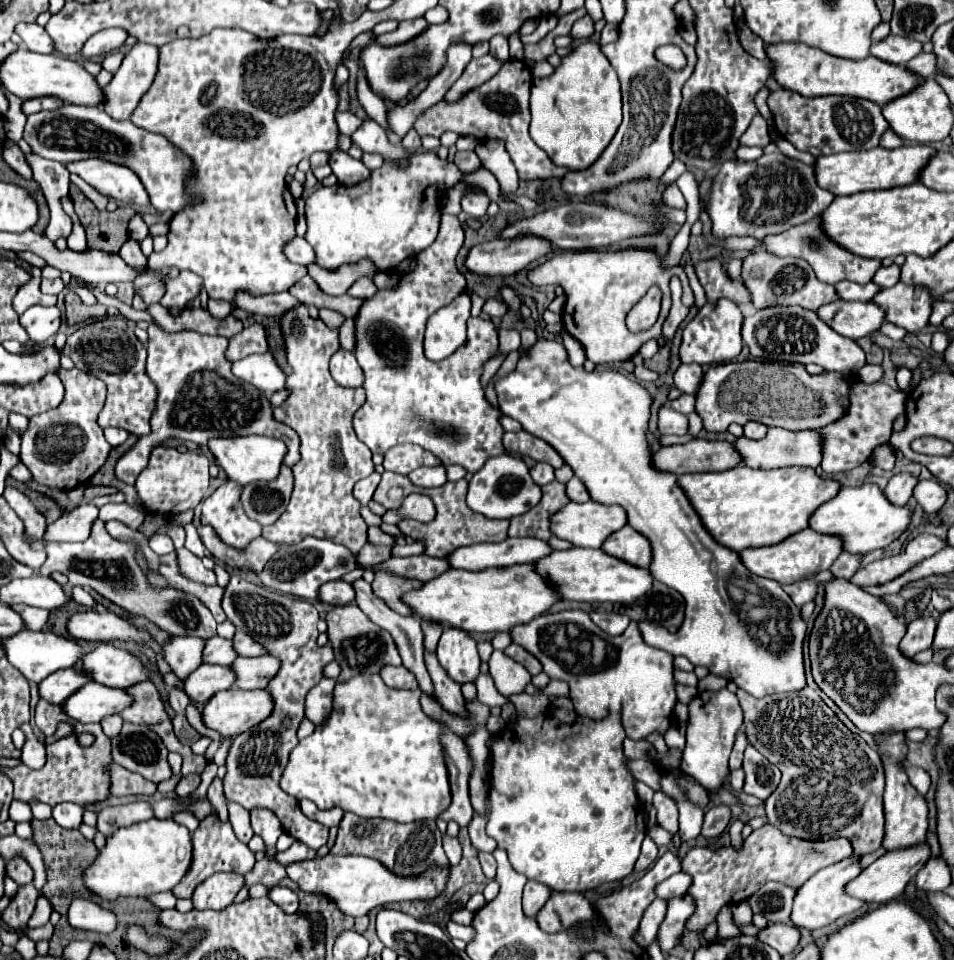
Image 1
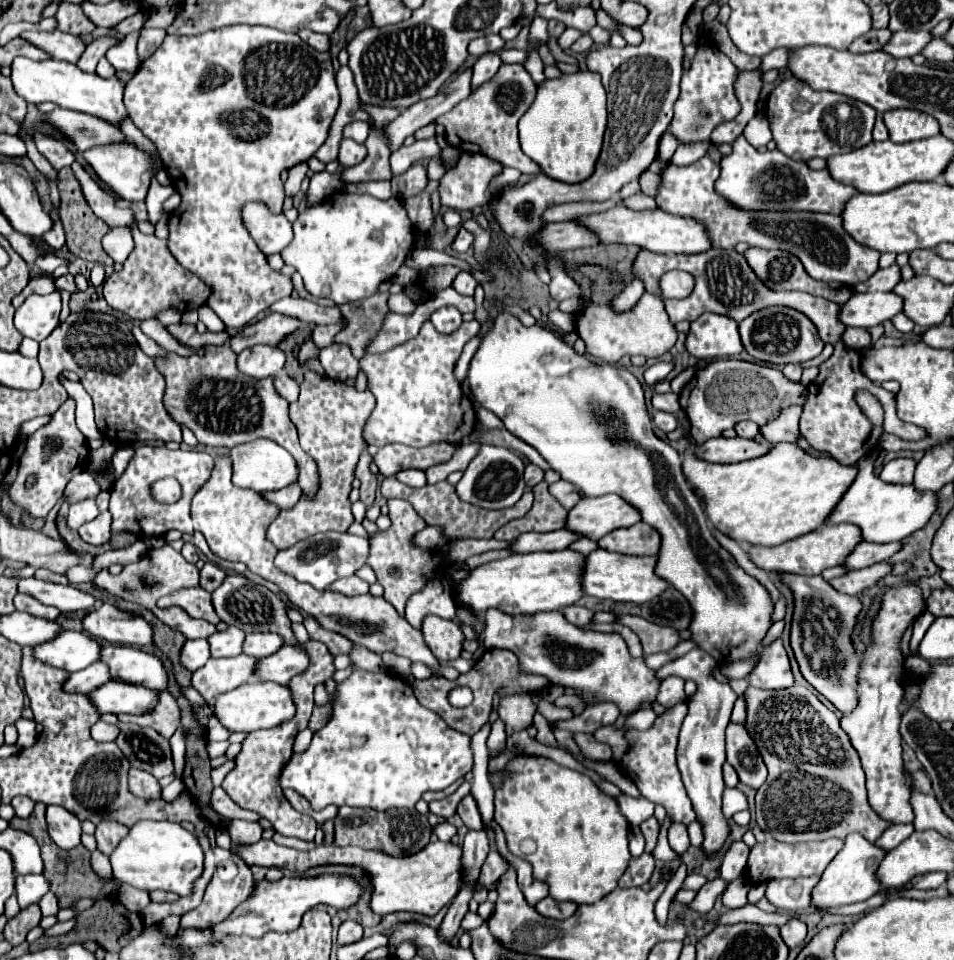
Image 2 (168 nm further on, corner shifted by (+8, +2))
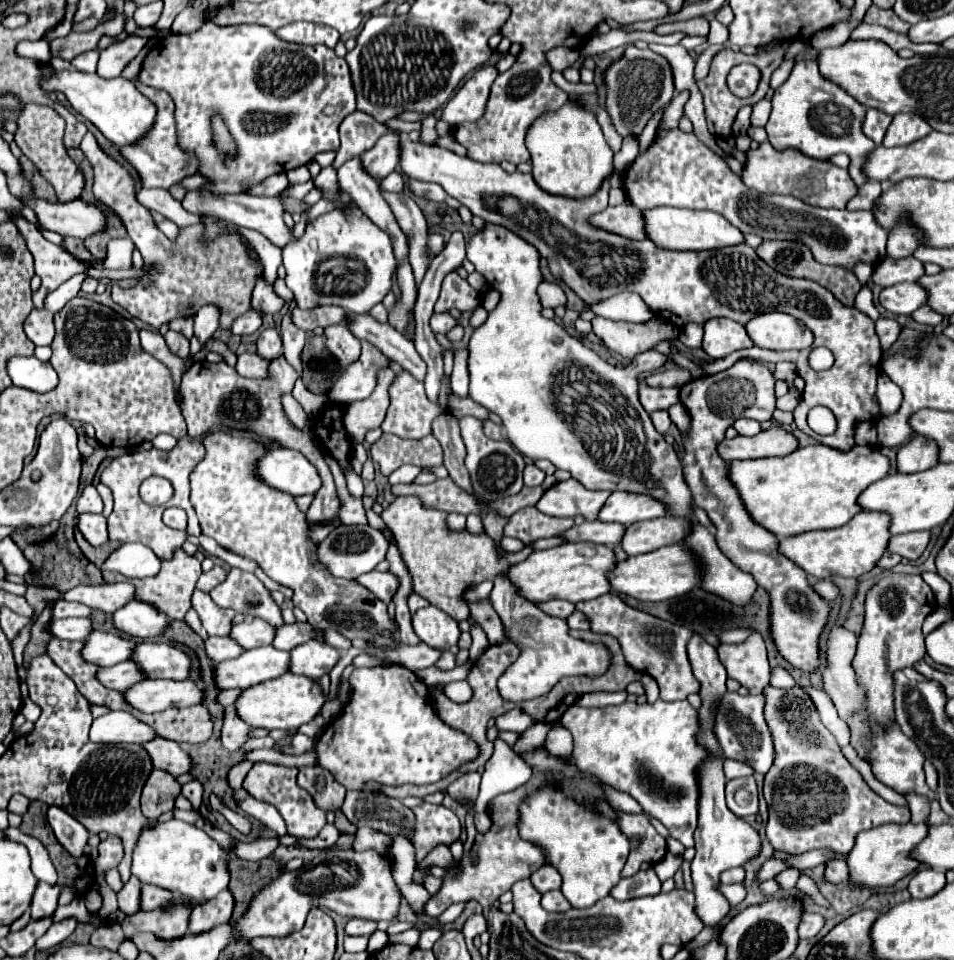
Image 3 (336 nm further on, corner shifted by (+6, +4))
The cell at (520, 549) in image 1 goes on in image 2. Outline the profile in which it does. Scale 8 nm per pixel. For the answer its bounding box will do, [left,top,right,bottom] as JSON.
[509,529,579,553]

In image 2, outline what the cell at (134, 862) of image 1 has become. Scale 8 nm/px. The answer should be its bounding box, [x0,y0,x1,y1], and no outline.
[111,821,203,895]

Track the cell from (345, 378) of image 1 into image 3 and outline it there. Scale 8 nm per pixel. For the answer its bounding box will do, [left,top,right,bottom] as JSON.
[325,325,361,367]

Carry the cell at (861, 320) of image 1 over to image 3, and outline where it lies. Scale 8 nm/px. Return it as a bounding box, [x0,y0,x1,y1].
[879,281,927,315]

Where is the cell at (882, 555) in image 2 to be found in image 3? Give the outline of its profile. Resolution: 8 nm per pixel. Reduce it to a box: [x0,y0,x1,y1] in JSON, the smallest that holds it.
[889,531,931,559]

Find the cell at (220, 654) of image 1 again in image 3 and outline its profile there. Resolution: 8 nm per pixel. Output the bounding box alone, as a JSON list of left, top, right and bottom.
[231,619,277,649]

